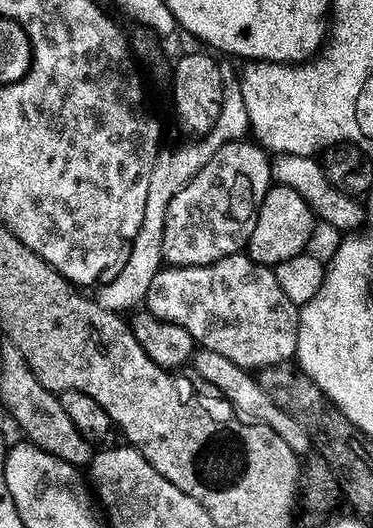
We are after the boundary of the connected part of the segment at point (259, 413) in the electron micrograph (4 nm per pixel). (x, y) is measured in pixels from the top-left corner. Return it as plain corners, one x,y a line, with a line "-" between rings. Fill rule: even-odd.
201,349
194,354
194,367
198,375
215,388
212,390
226,399
237,412
244,418
271,427
299,457
306,456
312,450
313,444
306,429
281,408
271,403
271,399
267,398
266,393
261,389
260,382
248,370
239,368
237,364
225,359
223,355
211,352
210,349

